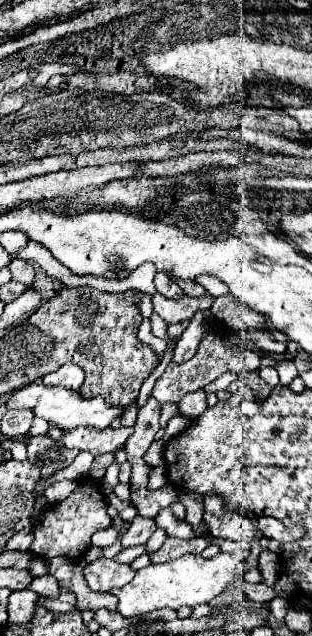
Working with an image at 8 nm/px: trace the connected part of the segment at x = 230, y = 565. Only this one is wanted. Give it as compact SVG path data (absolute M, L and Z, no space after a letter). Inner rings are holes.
M247 551L219 553L217 557L211 559L203 559L201 555L183 555L175 561L167 561L161 565L147 565L139 569L133 581L123 585L121 589L111 589L109 593L113 593L119 599L117 611L125 619L141 617L147 615L149 611L157 611L163 607L171 607L171 609L179 609L183 605L195 607L201 603L209 603L213 597L225 591L229 583L233 583L239 575L243 575L247 555L249 555Z

